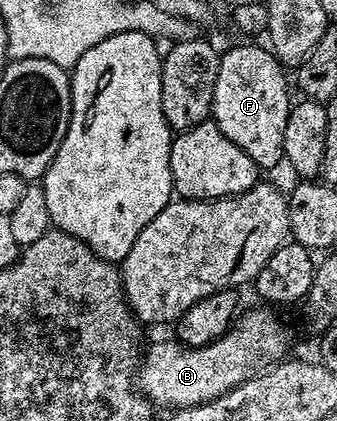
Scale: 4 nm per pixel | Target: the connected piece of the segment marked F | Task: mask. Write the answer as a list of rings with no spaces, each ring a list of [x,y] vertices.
[[[237,45],[226,53],[222,52],[220,59],[219,75],[215,79],[212,120],[216,121],[219,131],[223,131],[223,135],[227,135],[227,139],[238,145],[262,170],[282,164],[285,156],[285,149],[281,146],[283,131],[287,127],[291,108],[289,89],[285,86],[286,70],[268,48],[260,49],[257,45]]]

